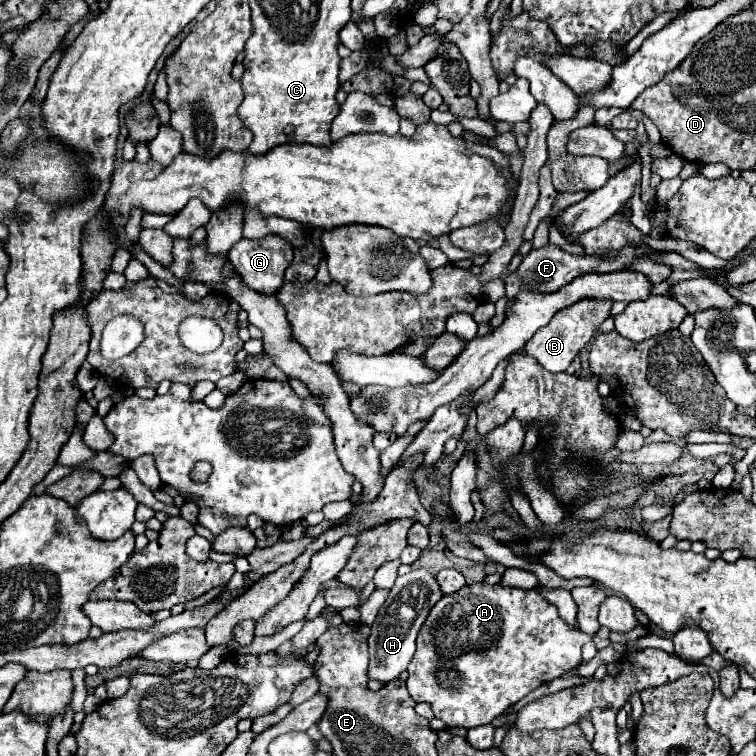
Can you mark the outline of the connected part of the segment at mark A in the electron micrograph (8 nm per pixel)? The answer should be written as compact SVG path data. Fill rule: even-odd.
M485 582L479 584L469 584L465 588L461 588L459 592L453 592L451 596L445 594L435 608L431 608L425 624L421 626L419 638L417 638L417 652L411 660L411 668L413 668L413 690L409 690L411 698L415 702L429 702L433 708L435 718L443 720L447 724L447 728L475 728L481 724L491 724L493 718L497 718L499 714L503 714L503 710L507 710L509 706L517 704L521 698L525 698L529 692L533 692L535 688L539 688L545 682L551 682L555 678L559 678L563 672L575 668L581 664L581 646L591 640L589 634L583 634L577 628L571 628L557 612L557 608L553 604L549 604L537 590L521 590L521 588L505 588L505 586L491 586Z

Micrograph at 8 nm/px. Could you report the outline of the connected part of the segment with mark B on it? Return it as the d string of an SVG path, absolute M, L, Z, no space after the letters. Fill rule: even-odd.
M583 298L563 310L559 310L547 326L537 330L533 338L529 338L523 350L533 356L545 370L549 372L565 372L571 360L589 344L593 334L597 332L599 324L611 316L613 300L597 300L597 298Z

